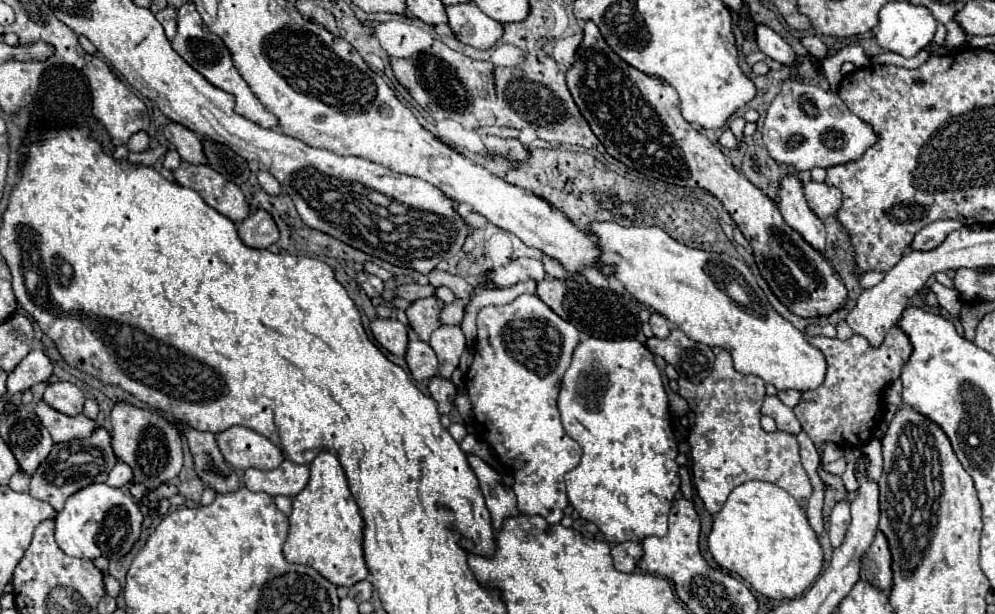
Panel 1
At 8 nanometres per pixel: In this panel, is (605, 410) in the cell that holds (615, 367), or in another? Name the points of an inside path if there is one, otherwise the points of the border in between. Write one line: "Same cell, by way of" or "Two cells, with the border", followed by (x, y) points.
Same cell, by way of (614, 390)

